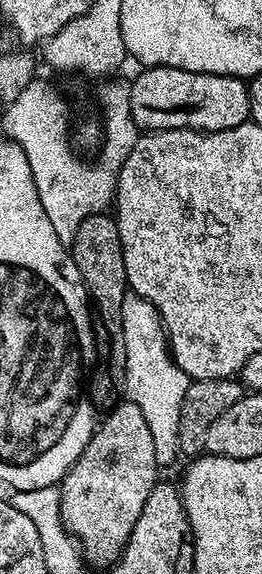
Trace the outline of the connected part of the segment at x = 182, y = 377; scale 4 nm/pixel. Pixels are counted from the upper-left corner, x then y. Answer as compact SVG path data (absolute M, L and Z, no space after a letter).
M133 291L127 292L122 312L124 323L124 351L126 352L126 380L129 400L140 407L144 420L148 422L148 431L152 431L152 443L156 447L156 463L166 467L180 457L178 432L180 431L180 413L184 395L188 391L192 378L174 361L170 352L170 343L166 328L162 326L162 317L148 303L148 299L138 297Z

